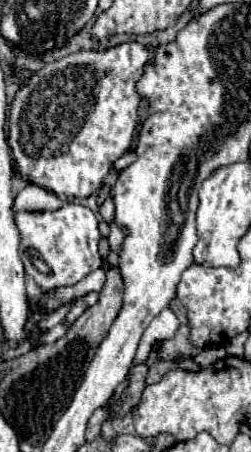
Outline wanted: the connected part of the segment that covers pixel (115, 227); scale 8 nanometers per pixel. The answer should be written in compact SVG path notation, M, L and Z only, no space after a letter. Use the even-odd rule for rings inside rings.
M112 221L112 223L110 223L110 235L108 235L110 247L112 247L114 251L118 251L118 249L120 249L120 243L122 243L122 239L124 239L124 233L122 233L120 225L118 225L116 221Z

